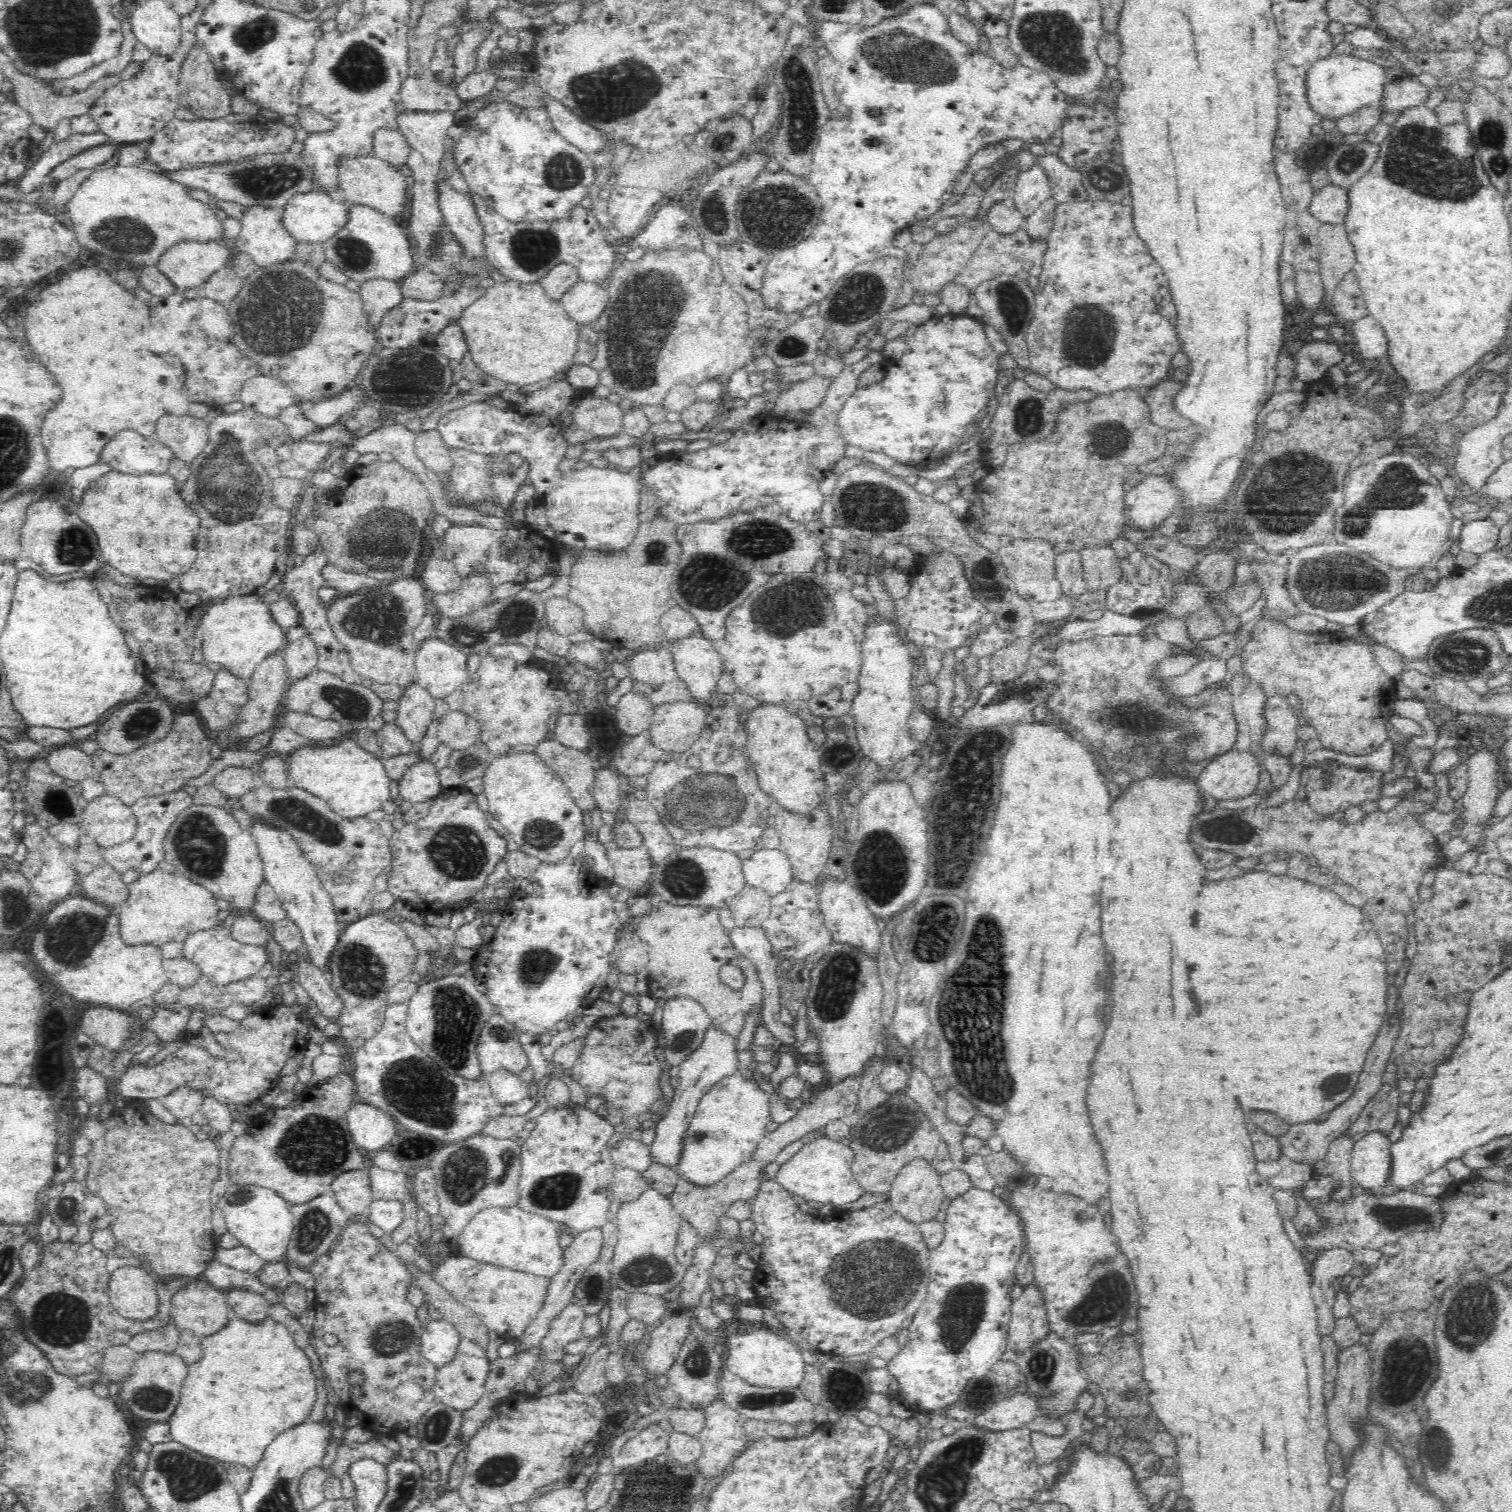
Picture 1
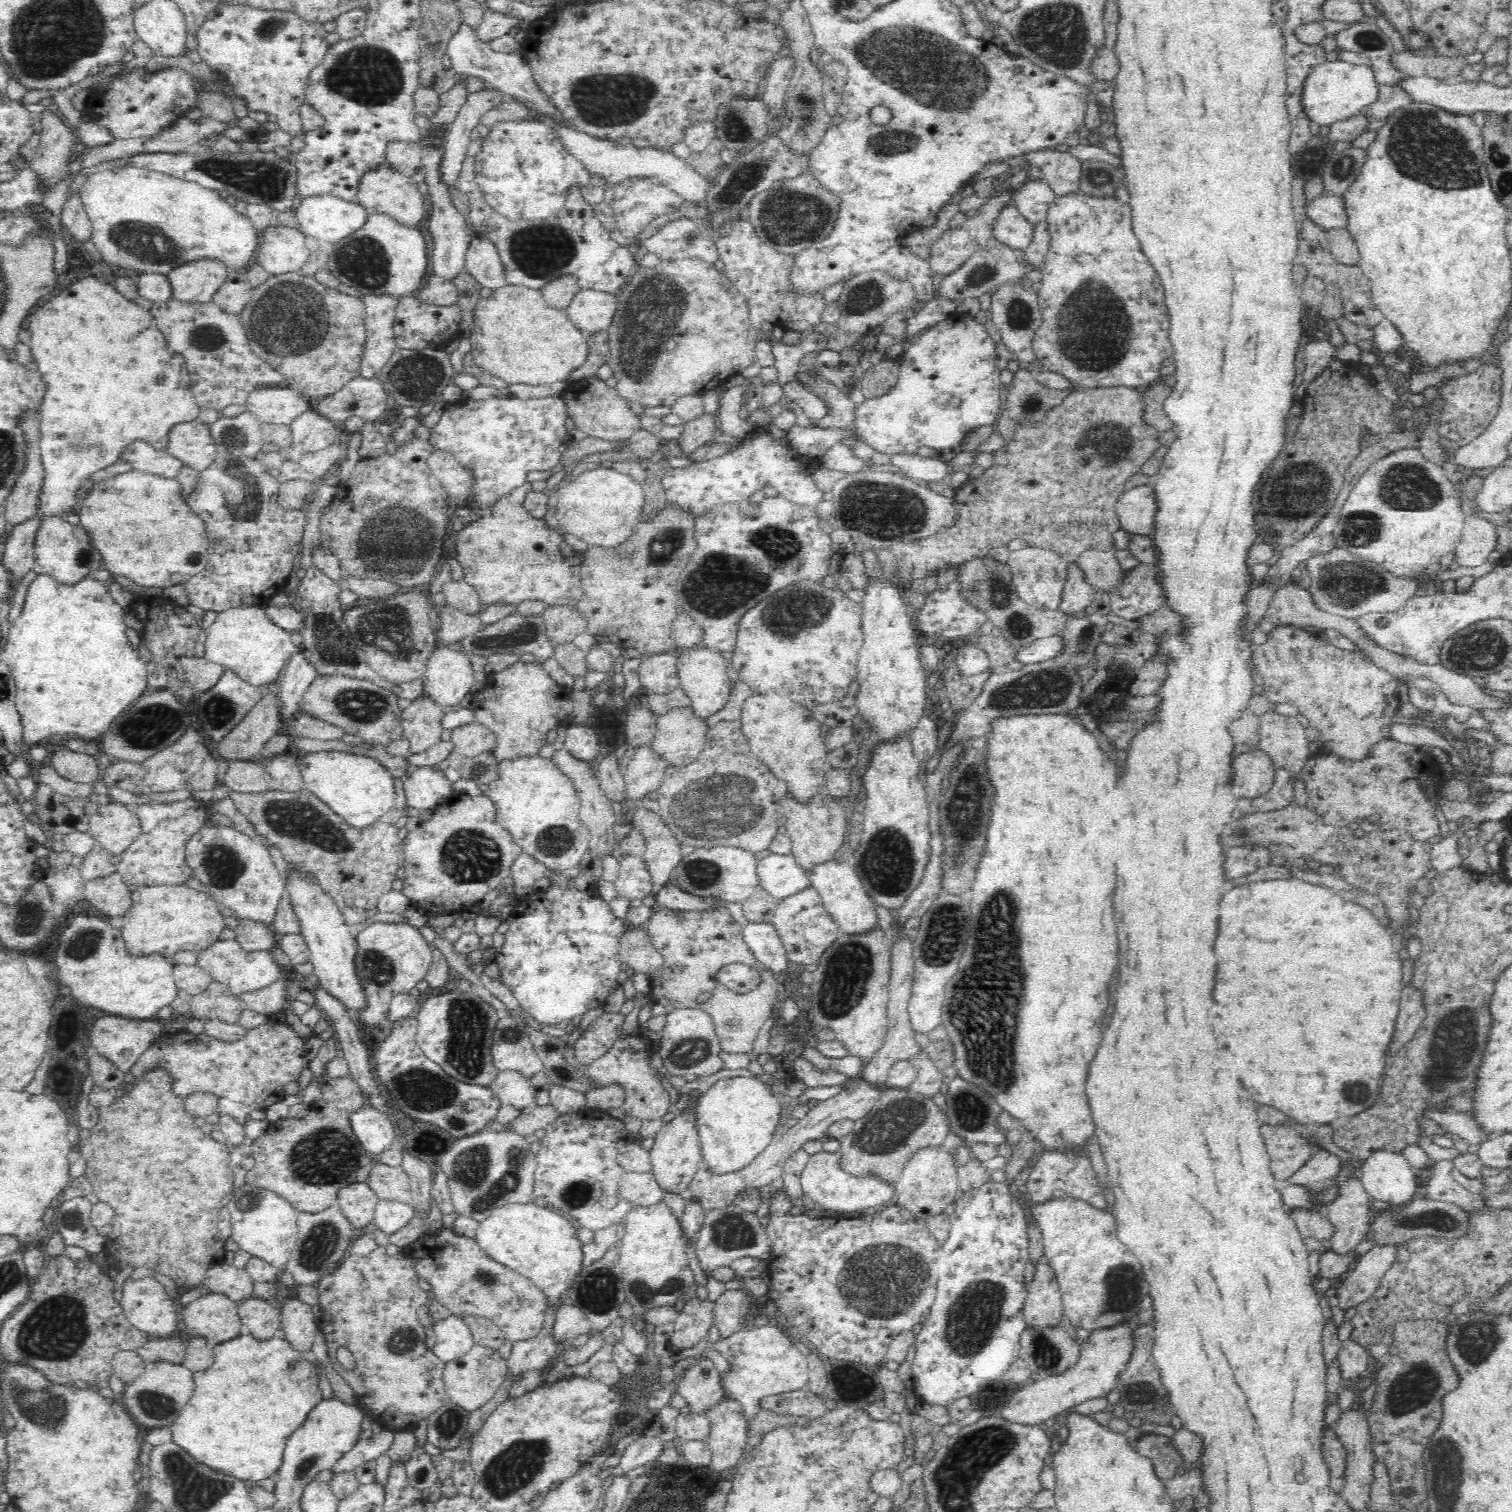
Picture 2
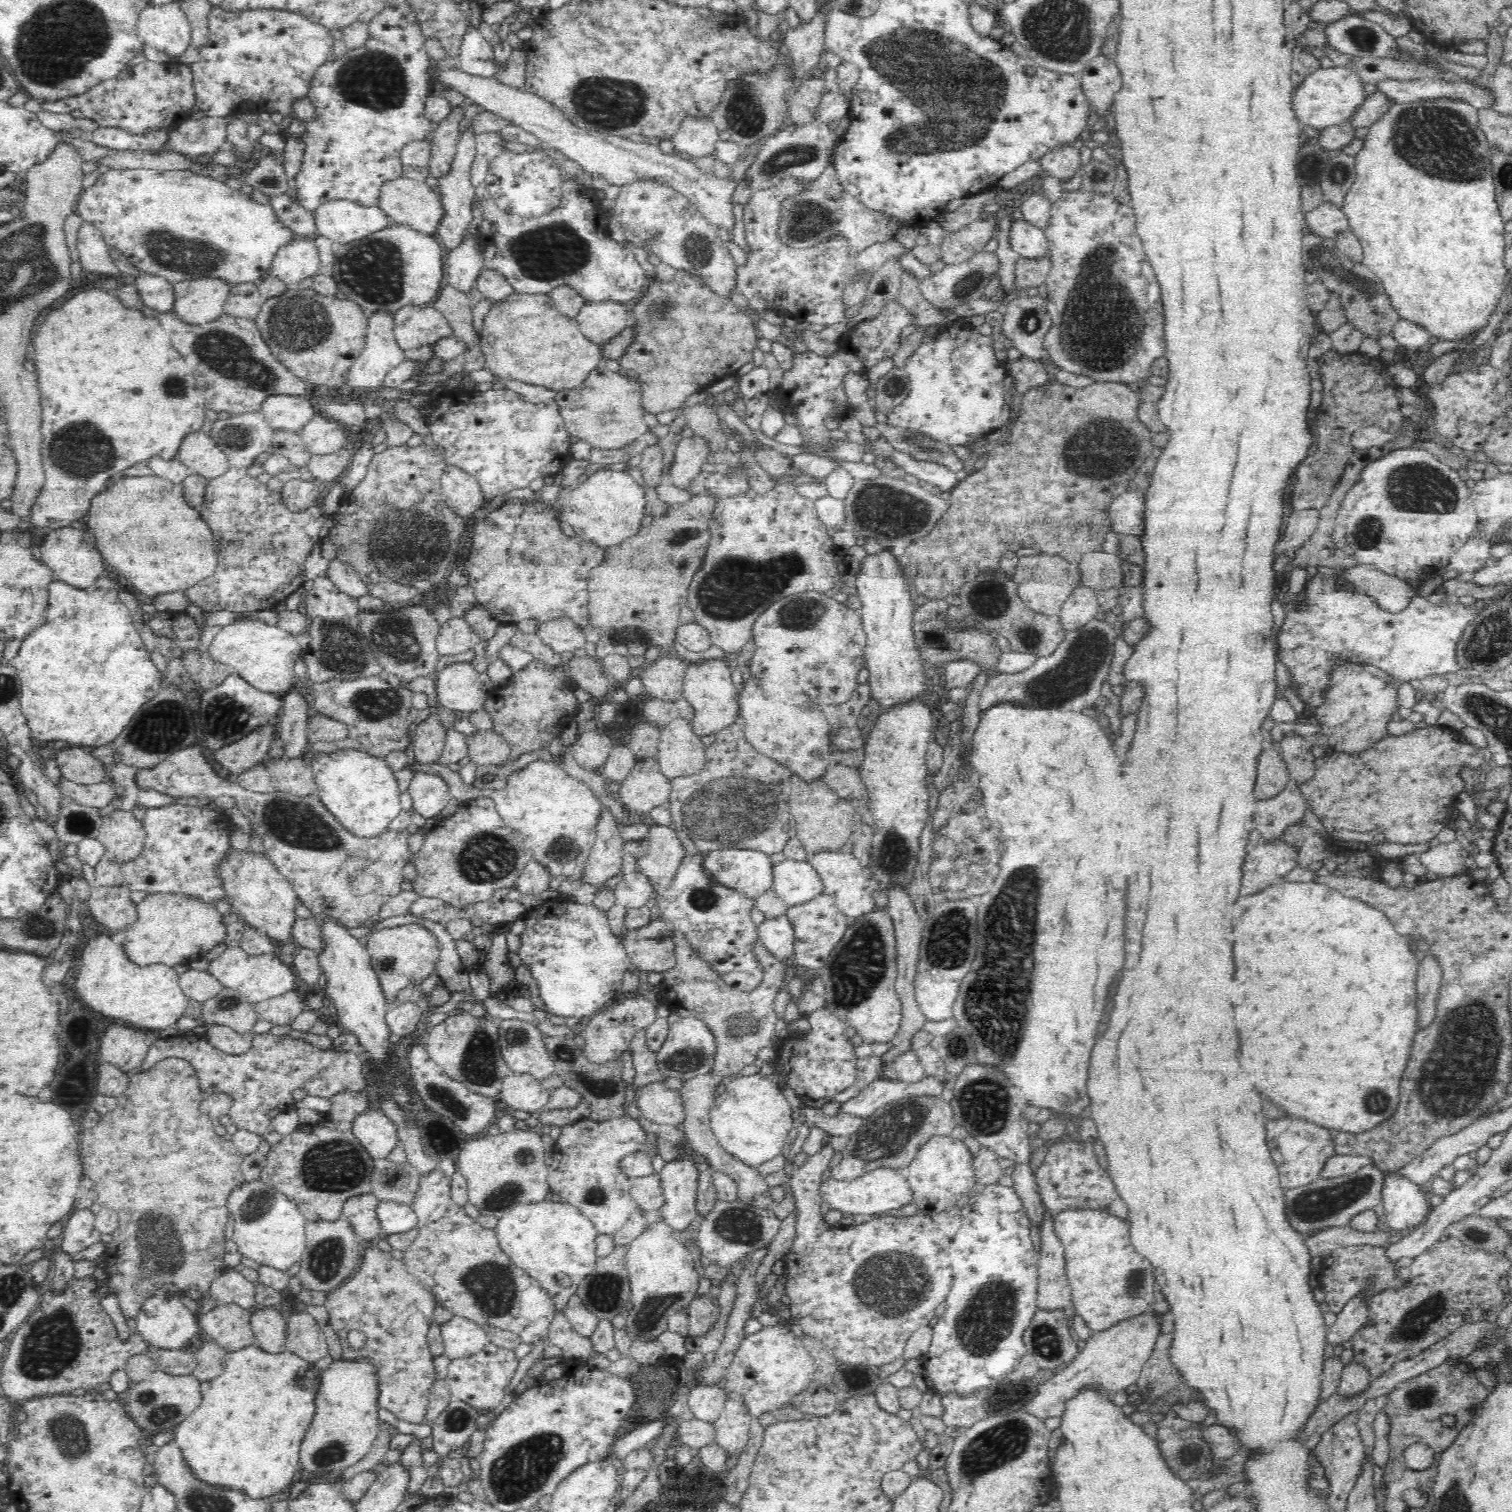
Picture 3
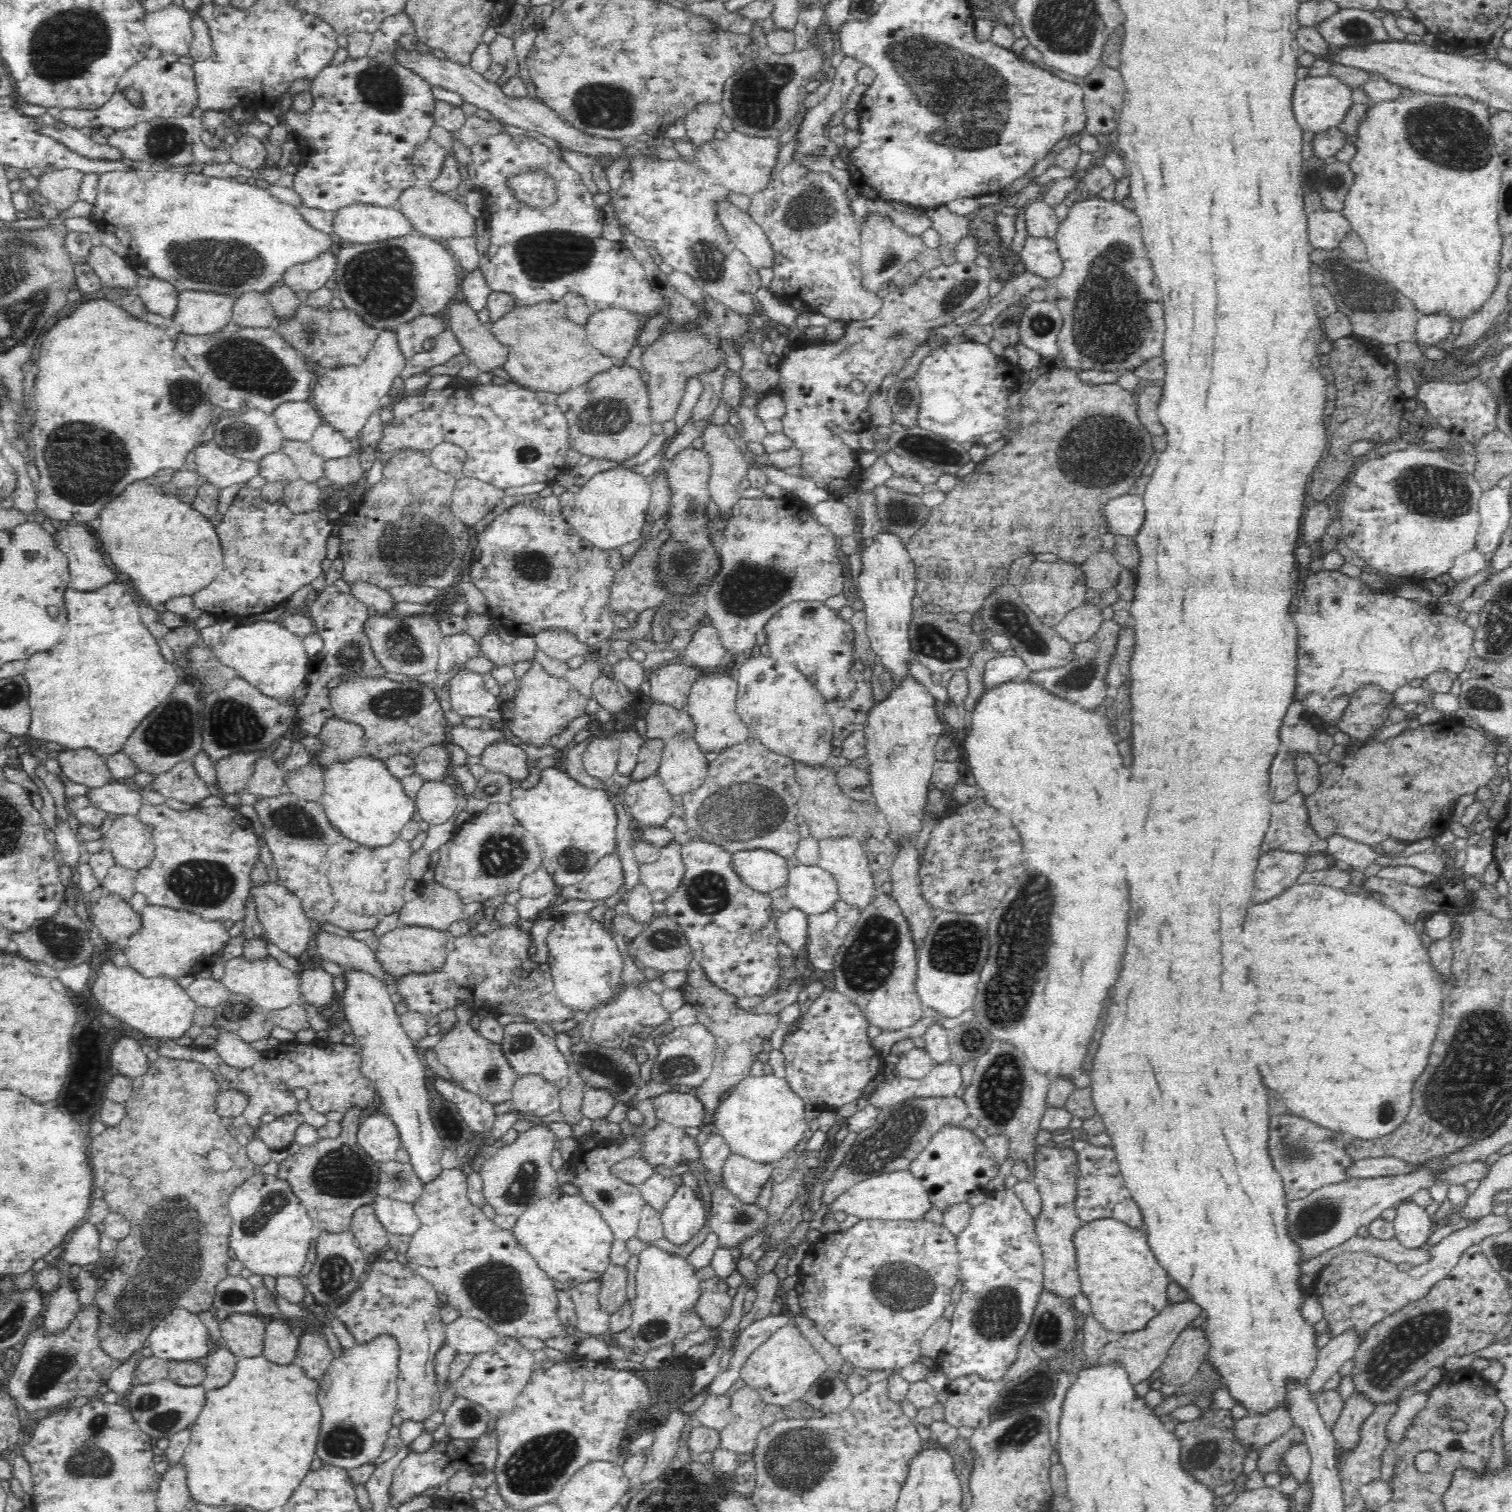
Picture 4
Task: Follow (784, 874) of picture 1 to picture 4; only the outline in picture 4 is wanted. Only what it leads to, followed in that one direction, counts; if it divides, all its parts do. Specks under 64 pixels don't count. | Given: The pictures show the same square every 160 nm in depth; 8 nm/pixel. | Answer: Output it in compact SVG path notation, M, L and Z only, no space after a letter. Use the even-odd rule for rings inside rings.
M799 863L790 866L784 890L792 908L805 914L824 912L836 899L840 899L833 876L818 865Z

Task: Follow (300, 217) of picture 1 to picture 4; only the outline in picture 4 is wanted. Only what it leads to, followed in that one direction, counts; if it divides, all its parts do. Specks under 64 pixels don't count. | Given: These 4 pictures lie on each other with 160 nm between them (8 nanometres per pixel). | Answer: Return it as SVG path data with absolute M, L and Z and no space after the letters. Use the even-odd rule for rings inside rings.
M350 204L336 210L331 221L335 239L352 245L392 240L412 232L406 217L392 207Z

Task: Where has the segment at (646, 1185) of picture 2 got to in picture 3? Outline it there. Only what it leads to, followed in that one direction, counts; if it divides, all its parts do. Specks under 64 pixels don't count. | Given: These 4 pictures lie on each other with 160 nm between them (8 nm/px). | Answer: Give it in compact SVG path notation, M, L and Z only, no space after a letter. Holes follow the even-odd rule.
M656 1173L638 1178L630 1177L628 1194L643 1211L658 1211L665 1202L660 1177Z

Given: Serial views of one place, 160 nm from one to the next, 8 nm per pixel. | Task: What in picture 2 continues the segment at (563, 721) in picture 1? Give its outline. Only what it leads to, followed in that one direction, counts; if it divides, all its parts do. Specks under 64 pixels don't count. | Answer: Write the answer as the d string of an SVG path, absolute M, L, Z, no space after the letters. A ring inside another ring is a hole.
M570 719L566 721L566 736L564 747L576 758L590 761L600 752L599 736L586 724L575 724Z

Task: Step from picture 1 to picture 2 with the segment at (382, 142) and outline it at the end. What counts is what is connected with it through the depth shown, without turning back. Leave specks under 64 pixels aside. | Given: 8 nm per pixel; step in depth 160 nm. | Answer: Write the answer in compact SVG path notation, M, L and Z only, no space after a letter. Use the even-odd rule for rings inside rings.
M388 141L385 158L402 175L412 177L421 164L421 146L415 141Z

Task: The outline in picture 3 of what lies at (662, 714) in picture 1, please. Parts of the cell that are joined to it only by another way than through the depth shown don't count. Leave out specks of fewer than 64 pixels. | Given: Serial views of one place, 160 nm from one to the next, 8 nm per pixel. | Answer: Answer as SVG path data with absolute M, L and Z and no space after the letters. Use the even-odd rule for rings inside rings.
M674 718L659 730L656 757L666 778L697 773L705 765L705 748L688 718Z

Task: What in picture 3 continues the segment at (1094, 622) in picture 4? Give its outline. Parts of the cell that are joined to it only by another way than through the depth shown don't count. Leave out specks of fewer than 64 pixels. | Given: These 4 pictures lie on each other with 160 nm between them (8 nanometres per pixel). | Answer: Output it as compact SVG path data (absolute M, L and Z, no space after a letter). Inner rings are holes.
M1084 584L1075 586L1060 608L1060 620L1064 630L1074 630L1095 618L1099 612L1099 602L1094 589Z

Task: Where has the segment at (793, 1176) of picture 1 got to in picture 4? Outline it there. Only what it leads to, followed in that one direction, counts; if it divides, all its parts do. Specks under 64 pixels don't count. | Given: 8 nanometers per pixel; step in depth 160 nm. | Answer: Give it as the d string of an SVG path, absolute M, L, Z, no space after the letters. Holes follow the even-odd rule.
M909 1170L886 1172L870 1176L855 1185L846 1186L844 1191L834 1197L831 1212L854 1215L858 1219L878 1218L881 1220L920 1220L932 1208L928 1201L926 1189L909 1172Z

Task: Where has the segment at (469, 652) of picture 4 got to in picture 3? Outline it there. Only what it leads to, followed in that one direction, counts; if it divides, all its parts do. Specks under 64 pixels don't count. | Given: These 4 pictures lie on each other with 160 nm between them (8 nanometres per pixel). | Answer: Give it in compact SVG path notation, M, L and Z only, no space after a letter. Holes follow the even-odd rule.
M452 617L439 628L437 649L442 657L458 656L472 650L480 635L466 619Z

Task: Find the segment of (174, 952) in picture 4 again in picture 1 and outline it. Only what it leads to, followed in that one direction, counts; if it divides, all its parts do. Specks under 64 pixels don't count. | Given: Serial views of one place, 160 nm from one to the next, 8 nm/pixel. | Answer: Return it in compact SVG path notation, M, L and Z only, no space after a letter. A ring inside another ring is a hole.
M156 867L150 872L142 872L130 884L130 896L124 902L118 916L120 936L146 936L146 940L152 940L154 944L166 944L166 940L178 940L178 936L186 936L186 932L190 930L194 932L198 928L210 928L210 924L214 924L216 920L216 914L218 914L218 906L210 890L192 882L184 874L168 872Z

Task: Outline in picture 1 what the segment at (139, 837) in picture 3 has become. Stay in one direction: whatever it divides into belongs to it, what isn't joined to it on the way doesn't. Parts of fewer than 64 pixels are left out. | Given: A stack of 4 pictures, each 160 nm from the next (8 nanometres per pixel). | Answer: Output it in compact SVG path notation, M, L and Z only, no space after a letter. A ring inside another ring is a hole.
M102 794L83 805L78 826L102 848L112 848L134 836L137 824L133 810L118 796Z

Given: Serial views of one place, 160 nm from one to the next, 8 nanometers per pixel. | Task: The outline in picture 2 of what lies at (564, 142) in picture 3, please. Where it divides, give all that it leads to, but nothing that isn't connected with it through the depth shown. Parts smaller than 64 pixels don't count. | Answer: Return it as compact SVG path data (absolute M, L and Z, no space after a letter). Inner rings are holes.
M554 123L553 126L570 153L578 157L588 171L602 177L606 183L621 183L630 178L644 178L653 175L661 181L662 185L677 193L684 201L699 206L702 206L706 192L714 186L714 182L710 178L704 178L688 163L670 151L659 151L650 147L638 148L631 142L621 144L618 141L600 140L578 129L563 128L559 123Z

